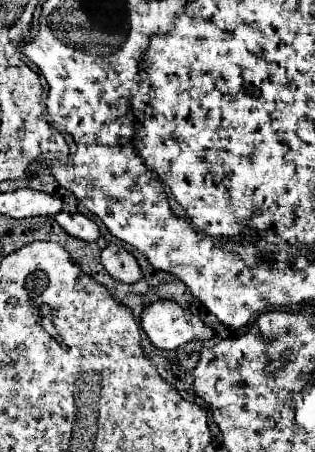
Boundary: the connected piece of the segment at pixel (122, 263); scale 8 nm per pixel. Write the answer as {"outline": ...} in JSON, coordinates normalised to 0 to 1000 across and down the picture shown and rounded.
{"outline":[[[340,542],[321,555],[321,586],[365,622],[429,626],[448,617],[448,591],[435,586],[429,569],[378,542]]]}

